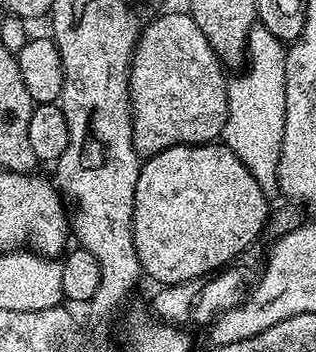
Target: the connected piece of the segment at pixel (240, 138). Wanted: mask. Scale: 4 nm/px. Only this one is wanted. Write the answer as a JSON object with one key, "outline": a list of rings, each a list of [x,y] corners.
{"outline":[[[254,25],[248,34],[247,63],[248,68],[241,75],[228,79],[228,112],[222,143],[250,169],[260,188],[272,193],[280,181],[280,154],[286,125],[286,45],[270,29]]]}

